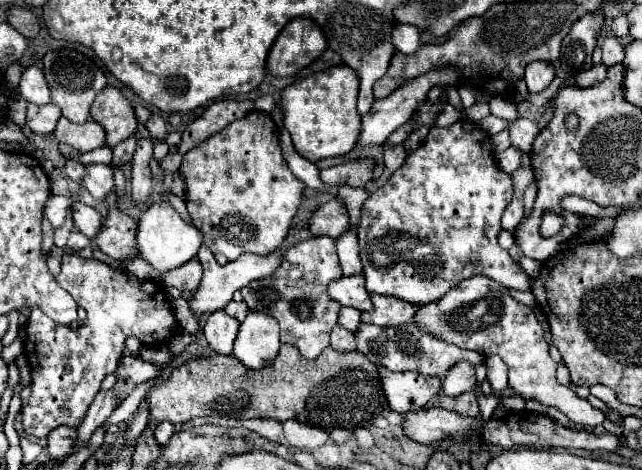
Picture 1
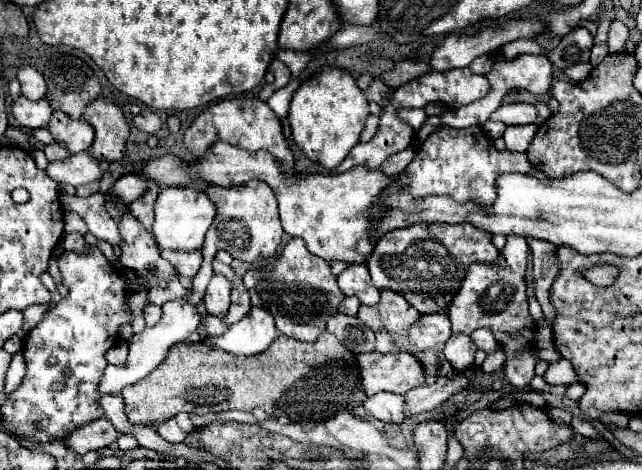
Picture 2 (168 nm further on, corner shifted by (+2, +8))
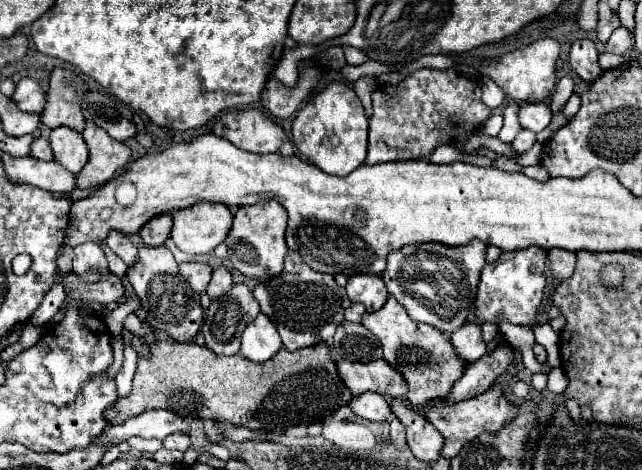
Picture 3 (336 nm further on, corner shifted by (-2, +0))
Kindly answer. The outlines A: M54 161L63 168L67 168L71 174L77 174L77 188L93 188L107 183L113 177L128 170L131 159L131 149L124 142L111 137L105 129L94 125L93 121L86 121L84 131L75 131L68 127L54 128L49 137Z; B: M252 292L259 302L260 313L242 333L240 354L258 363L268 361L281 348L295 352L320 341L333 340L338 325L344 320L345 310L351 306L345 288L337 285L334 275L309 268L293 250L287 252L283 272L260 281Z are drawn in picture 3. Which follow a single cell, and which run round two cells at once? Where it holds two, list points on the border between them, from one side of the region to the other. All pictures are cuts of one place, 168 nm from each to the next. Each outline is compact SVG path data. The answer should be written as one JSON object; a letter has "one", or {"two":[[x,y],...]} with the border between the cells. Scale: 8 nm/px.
{"A":{"two":[[82,132],[82,138],[88,149],[88,159],[78,171],[78,174]]},"B":{"two":[[260,312],[274,325],[281,339],[282,347]]}}

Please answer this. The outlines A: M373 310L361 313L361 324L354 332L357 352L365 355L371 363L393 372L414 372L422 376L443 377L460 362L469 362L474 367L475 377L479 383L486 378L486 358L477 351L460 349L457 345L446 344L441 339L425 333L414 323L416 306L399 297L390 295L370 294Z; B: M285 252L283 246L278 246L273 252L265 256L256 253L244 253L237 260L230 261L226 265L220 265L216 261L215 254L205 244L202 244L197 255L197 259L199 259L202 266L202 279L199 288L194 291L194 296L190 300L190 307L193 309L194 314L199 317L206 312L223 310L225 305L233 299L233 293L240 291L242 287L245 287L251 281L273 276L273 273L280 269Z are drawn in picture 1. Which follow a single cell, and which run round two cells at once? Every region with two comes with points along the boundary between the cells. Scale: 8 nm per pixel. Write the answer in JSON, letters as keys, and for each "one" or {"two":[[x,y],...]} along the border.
{"A":{"two":[[361,322],[379,324],[381,326],[413,322]]},"B":"one"}

